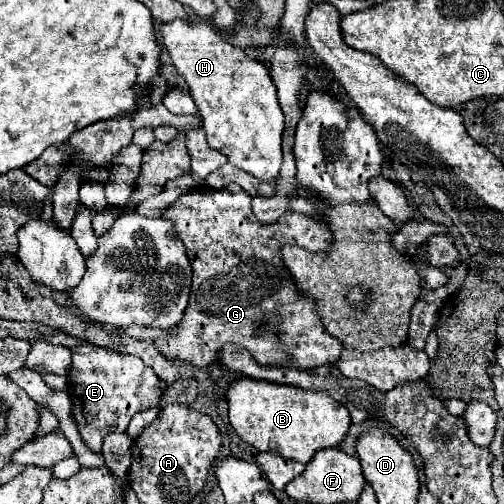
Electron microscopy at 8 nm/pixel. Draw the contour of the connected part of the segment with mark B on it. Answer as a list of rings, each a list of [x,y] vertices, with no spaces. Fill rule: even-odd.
[[[243,376],[229,384],[227,402],[229,422],[241,440],[259,452],[277,454],[303,464],[323,448],[337,448],[347,438],[351,426],[349,410],[329,394],[303,390],[291,384],[275,384]]]

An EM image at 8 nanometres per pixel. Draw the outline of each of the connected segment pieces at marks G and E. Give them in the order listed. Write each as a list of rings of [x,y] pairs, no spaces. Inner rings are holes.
[[[209,186],[187,192],[173,206],[169,206],[163,212],[163,216],[173,222],[177,236],[187,248],[187,256],[193,268],[191,298],[185,310],[185,318],[181,320],[181,326],[173,328],[175,332],[173,338],[159,338],[155,342],[163,358],[183,360],[193,366],[205,368],[219,360],[219,354],[225,344],[237,344],[245,346],[259,366],[283,368],[285,364],[291,364],[293,368],[303,370],[337,362],[343,350],[341,342],[331,334],[327,334],[325,328],[321,326],[315,312],[315,302],[297,294],[295,282],[291,280],[291,274],[285,270],[279,250],[283,244],[297,244],[297,246],[301,244],[301,248],[311,252],[329,250],[331,234],[323,224],[319,224],[311,216],[303,216],[297,212],[285,212],[273,224],[261,224],[251,210],[251,196],[245,190],[227,192]]]
[[[83,344],[73,350],[73,364],[67,374],[67,392],[73,400],[73,418],[81,438],[95,452],[101,452],[103,438],[113,432],[125,432],[133,414],[159,404],[159,378],[137,356],[103,350],[101,346]]]

